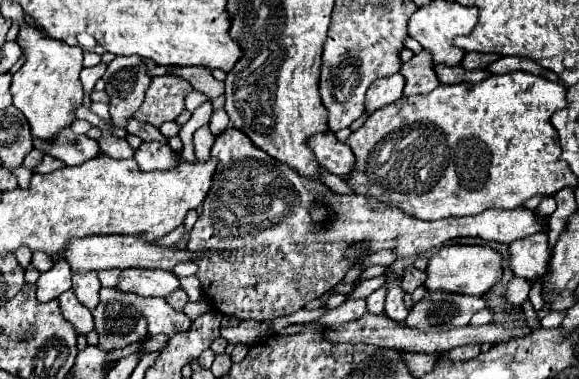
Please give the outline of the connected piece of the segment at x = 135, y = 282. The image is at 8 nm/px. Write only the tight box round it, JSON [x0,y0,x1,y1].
[117,268,179,298]

